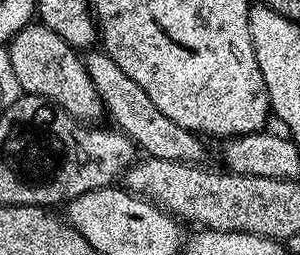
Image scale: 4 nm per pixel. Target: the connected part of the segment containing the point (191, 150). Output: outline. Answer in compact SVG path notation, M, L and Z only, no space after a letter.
M105 52L94 53L85 55L86 71L88 76L92 76L92 84L102 100L103 111L108 118L110 114L111 120L115 122L111 123L121 133L128 135L143 155L173 162L201 163L203 139L196 136L193 130L180 128L176 120L168 120L168 116L164 116L164 112L160 112L160 108L156 108L156 104L152 104L152 100L144 96L144 88L140 88L136 80L129 78L120 68L120 64L116 64L116 60L109 58Z

